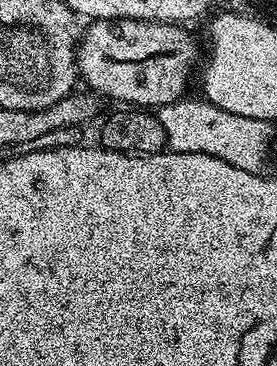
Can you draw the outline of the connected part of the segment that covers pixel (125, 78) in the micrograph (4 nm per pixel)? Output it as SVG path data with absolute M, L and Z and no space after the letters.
M96 19L89 24L90 27L85 28L84 38L80 43L80 50L78 52L78 73L81 82L85 84L89 90L96 92L96 94L105 97L107 100L115 99L115 104L118 105L133 105L138 109L157 109L168 105L169 103L175 103L178 99L183 98L187 94L186 82L190 79L190 74L195 71L200 63L200 55L198 59L198 43L192 36L186 32L185 26L176 23L157 23L156 21L144 21L143 19Z

